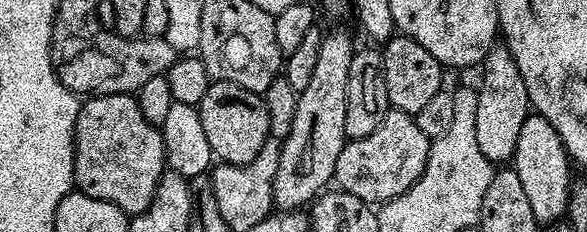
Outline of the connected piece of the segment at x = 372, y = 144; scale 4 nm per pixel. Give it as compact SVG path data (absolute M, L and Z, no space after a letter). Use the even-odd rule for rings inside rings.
M391 108L372 136L347 141L340 152L340 160L336 160L334 182L337 189L347 190L352 196L371 204L402 197L412 184L416 184L416 180L420 180L428 164L431 141L424 132L420 132L413 114Z

